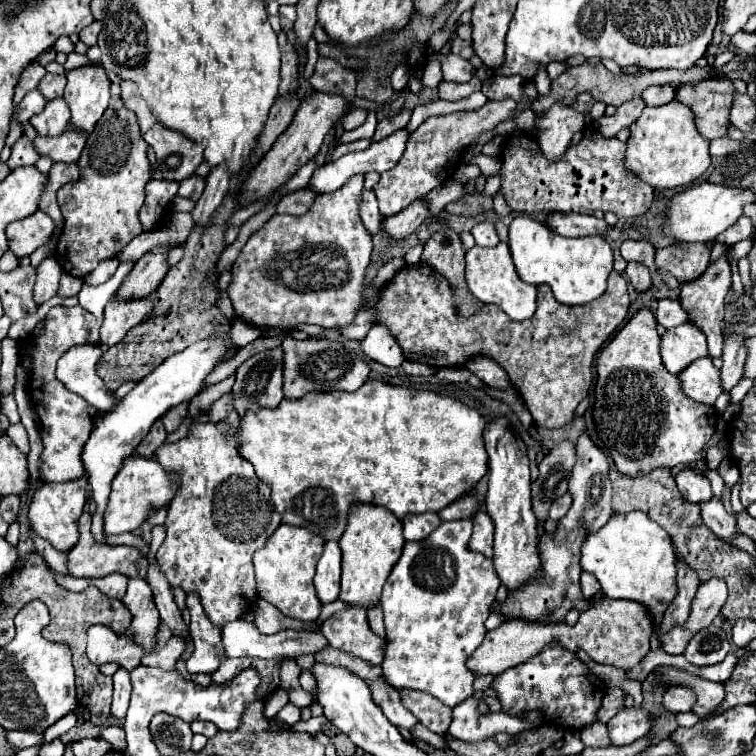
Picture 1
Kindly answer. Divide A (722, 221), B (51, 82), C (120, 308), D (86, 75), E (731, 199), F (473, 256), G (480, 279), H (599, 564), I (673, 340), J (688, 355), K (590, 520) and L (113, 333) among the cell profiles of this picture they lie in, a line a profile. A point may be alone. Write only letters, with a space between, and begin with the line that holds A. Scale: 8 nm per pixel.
A E
B
C L
D
F G
H
I J
K

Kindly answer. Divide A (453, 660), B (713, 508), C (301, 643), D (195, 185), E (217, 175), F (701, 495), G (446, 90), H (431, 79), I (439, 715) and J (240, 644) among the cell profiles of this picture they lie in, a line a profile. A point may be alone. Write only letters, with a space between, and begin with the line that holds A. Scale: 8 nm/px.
A
B
C J
D
E
F
G
H
I

